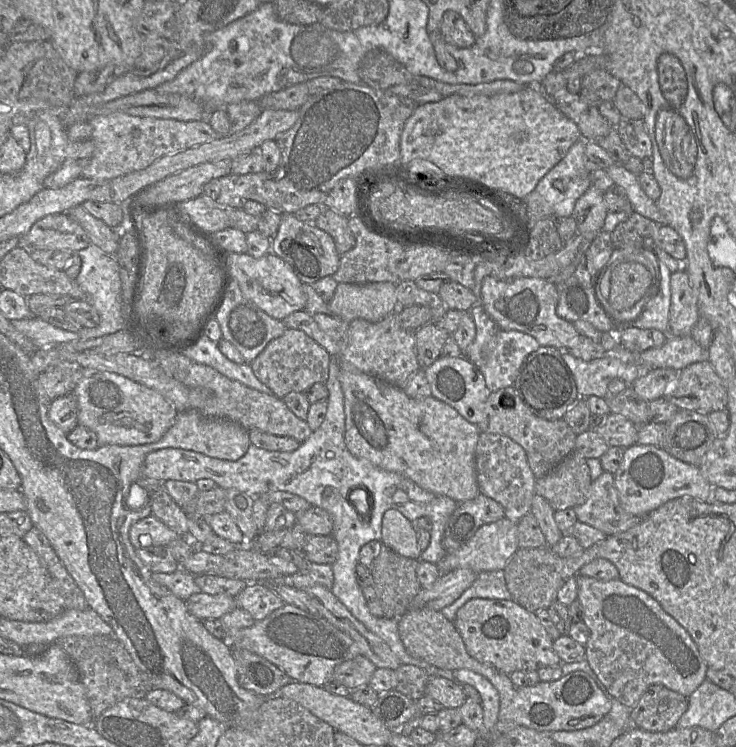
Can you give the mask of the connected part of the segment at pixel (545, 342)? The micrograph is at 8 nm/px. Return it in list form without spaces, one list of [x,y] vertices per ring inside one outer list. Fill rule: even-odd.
[[[487,276],[482,281],[482,305],[490,317],[504,330],[517,330],[535,338],[540,346],[567,351],[579,333],[573,323],[556,313],[558,293],[556,284],[540,278],[500,280]]]

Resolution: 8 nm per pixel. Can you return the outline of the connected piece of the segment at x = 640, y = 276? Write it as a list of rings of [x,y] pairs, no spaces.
[[[621,262],[612,268],[610,306],[623,311],[632,308],[647,293],[652,283],[648,269],[637,262]]]

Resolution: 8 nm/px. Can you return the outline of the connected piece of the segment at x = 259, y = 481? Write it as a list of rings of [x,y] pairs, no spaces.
[[[330,356],[327,410],[320,427],[292,452],[268,451],[250,444],[247,452],[236,461],[221,460],[204,454],[180,448],[162,448],[146,455],[143,476],[161,482],[179,480],[196,482],[211,479],[225,490],[236,489],[251,497],[267,492],[283,491],[295,494],[329,513],[333,521],[331,536],[338,545],[338,555],[332,564],[334,575],[332,592],[347,607],[352,615],[371,632],[383,639],[399,658],[401,664],[414,665],[429,675],[441,676],[456,683],[473,686],[481,696],[483,707],[483,729],[493,730],[500,710],[497,689],[484,676],[469,670],[444,670],[410,655],[398,632],[398,618],[373,616],[367,606],[362,588],[356,580],[356,566],[362,546],[371,541],[381,541],[382,518],[386,511],[397,510],[411,522],[426,517],[432,523],[430,544],[420,560],[437,564],[445,555],[443,536],[447,522],[458,503],[450,497],[422,489],[409,478],[391,471],[380,469],[367,460],[353,456],[346,447],[344,395],[339,382],[339,361]]]

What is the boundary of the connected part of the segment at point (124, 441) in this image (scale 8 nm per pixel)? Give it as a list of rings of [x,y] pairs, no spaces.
[[[90,368],[82,369],[82,376],[72,390],[78,406],[77,424],[95,433],[98,447],[104,445],[141,445],[158,441],[173,425],[178,411],[161,394],[122,375]]]

